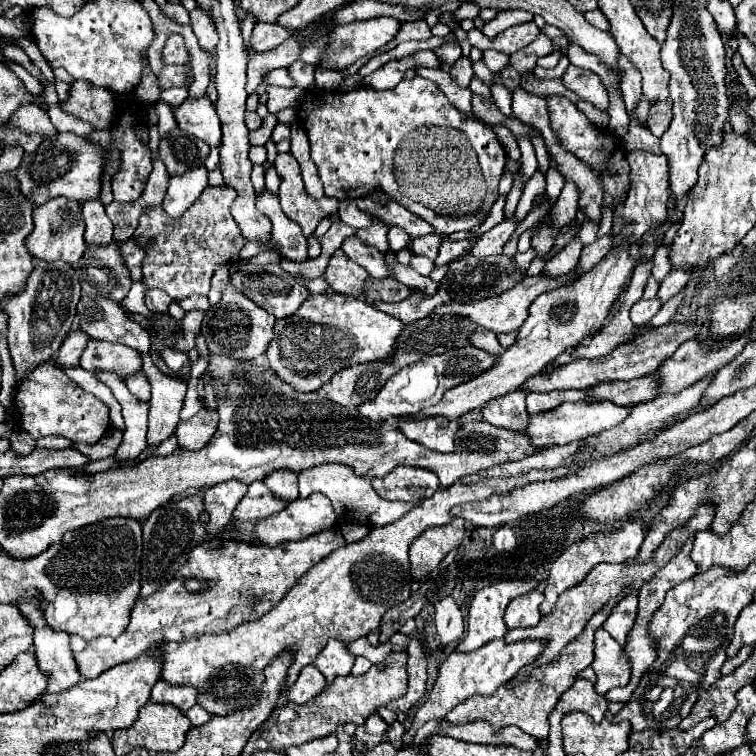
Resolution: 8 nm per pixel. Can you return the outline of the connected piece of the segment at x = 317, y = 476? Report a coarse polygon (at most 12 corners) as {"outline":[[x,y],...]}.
{"outline":[[339,463],[299,473],[299,495],[319,491],[339,519],[393,523],[413,503],[381,499],[371,479]]}

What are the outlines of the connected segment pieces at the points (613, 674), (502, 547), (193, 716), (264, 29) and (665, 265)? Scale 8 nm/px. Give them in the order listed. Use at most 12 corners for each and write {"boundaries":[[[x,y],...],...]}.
{"boundaries":[[[595,632],[597,693],[627,685],[631,669],[621,645]],[[499,527],[493,535],[497,551],[515,549],[511,527]],[[191,707],[185,715],[193,727],[211,719],[203,707]],[[259,21],[251,33],[251,47],[257,53],[281,45],[289,31]],[[661,245],[655,251],[653,277],[661,281],[673,269],[669,247]]]}

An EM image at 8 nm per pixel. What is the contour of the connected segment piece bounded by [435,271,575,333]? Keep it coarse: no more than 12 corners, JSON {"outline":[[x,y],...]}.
{"outline":[[523,277],[511,291],[475,303],[447,303],[437,315],[457,315],[509,333],[545,291],[575,281]]}

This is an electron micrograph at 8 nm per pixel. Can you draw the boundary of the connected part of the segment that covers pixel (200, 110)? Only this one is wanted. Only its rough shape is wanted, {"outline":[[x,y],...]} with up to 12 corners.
{"outline":[[207,95],[171,107],[177,125],[209,147],[221,121]]}

